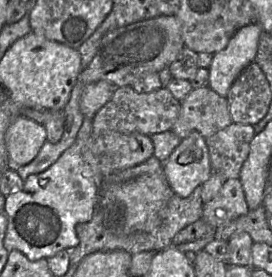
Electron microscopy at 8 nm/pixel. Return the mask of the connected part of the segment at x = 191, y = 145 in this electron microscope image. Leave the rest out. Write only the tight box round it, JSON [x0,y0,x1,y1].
[163,132,212,198]

